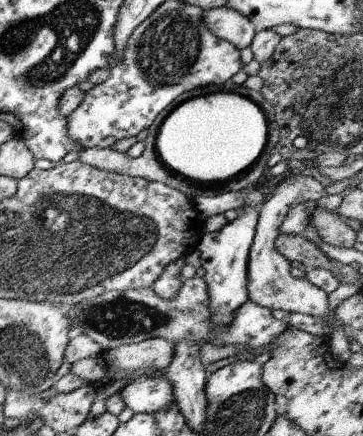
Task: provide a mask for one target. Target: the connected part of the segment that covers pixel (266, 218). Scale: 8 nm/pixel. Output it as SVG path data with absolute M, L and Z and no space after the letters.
M293 174L278 182L274 188L269 189L270 197L258 205L257 222L252 243L247 255L247 270L245 288L248 301L260 307L273 310L280 309L286 313L298 312L312 315L312 317L328 317L326 295L308 280L290 276L289 261L280 256L275 250L274 240L279 234L279 227L291 207L306 201L316 201L326 195L322 186L314 177Z

